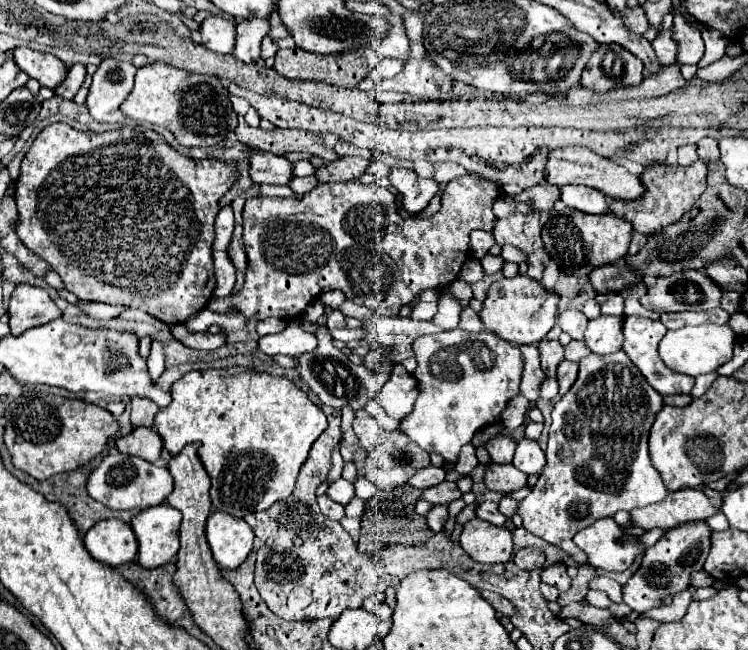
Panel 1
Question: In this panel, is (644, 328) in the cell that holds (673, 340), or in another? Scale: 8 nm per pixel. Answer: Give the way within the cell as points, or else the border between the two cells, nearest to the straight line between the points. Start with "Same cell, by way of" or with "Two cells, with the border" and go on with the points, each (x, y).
Two cells, with the border (667, 330), (667, 333), (660, 339), (658, 345), (660, 359), (662, 359), (664, 365), (668, 366), (668, 369), (695, 378)

